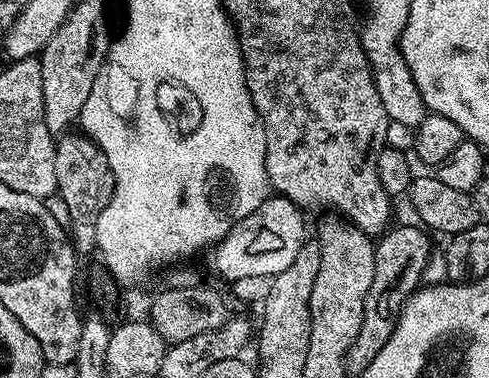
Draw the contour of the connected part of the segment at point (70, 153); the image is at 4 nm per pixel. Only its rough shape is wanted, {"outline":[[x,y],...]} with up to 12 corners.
{"outline":[[94,139],[56,142],[55,190],[80,256],[96,250],[97,217],[115,178]]}

